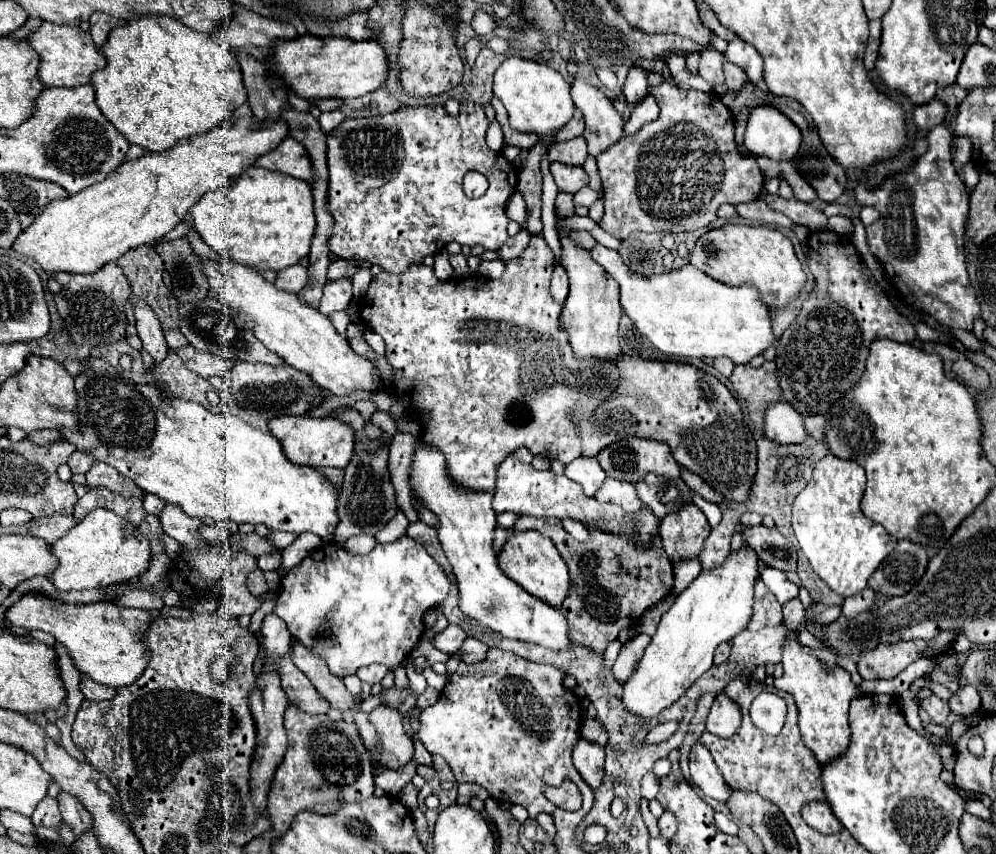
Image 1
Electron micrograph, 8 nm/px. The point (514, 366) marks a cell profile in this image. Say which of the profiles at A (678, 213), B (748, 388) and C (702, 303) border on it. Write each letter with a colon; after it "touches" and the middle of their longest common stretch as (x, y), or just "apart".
A: apart
B: touches (733, 392)
C: touches (678, 360)

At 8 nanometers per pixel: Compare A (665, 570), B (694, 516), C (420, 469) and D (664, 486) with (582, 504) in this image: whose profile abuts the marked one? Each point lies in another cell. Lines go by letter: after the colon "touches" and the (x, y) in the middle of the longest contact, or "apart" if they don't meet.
A: touches (622, 538)
B: touches (659, 531)
C: touches (491, 503)
D: touches (653, 512)

